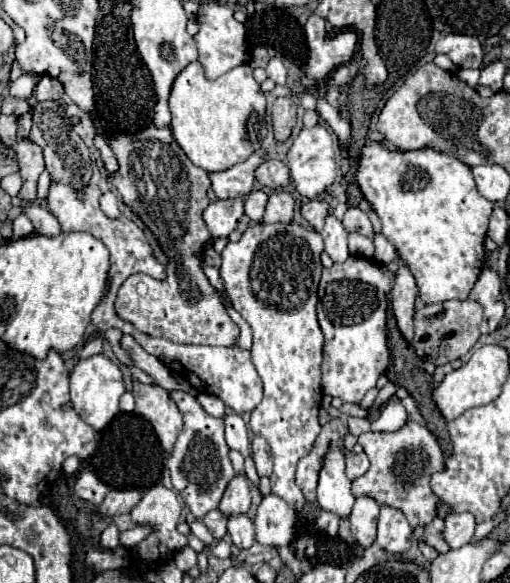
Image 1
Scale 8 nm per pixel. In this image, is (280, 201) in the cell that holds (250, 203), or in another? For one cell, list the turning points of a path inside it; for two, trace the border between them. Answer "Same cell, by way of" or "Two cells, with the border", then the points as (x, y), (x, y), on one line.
Two cells, with the border (262, 223), (263, 216), (265, 215), (266, 205), (269, 201), (269, 192)

